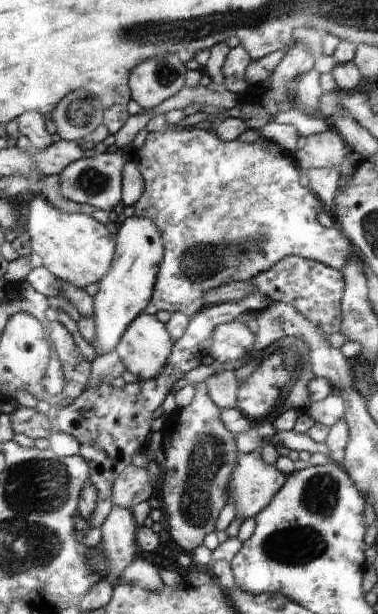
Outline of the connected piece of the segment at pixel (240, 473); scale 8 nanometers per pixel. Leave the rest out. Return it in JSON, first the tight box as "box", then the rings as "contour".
{"box":[230,449,286,519],"contour":[[[261,449],[245,453],[235,469],[236,479],[230,480],[230,491],[237,517],[248,519],[262,513],[286,477],[274,464],[264,461]]]}

